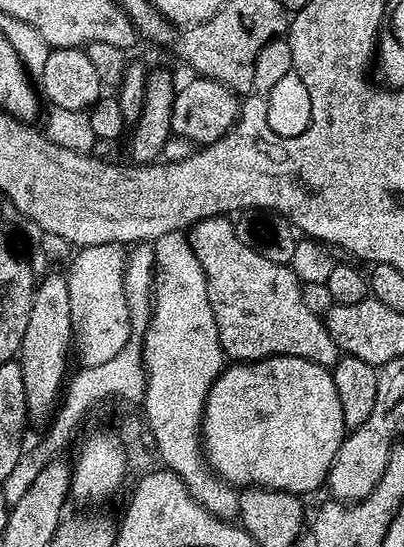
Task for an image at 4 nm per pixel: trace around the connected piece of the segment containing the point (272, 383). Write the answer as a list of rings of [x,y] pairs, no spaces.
[[[269,356],[223,367],[204,406],[202,451],[210,470],[231,486],[303,494],[327,483],[330,467],[338,457],[347,431],[331,369],[295,356]]]

